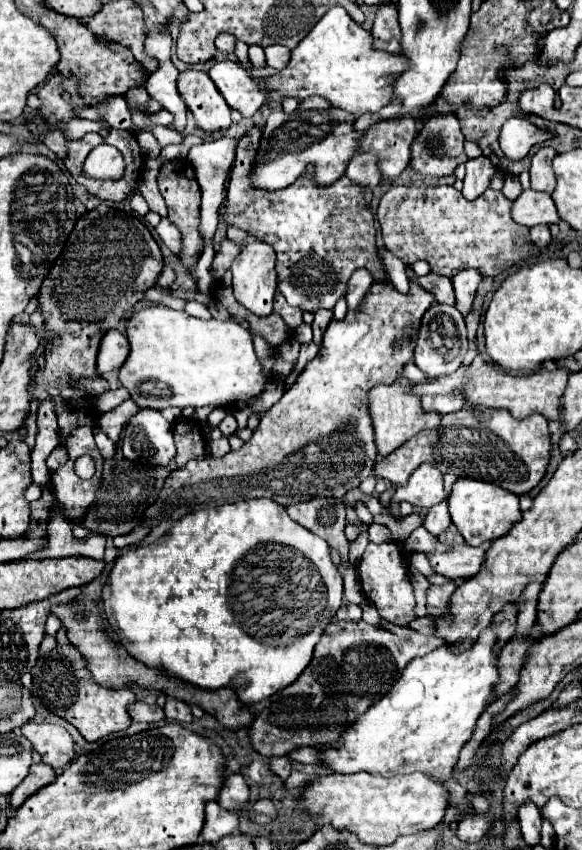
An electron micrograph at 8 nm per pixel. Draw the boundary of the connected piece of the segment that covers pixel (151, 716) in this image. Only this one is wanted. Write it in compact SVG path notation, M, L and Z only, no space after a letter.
M134 702L128 706L128 712L132 720L136 722L158 722L164 718L164 710L156 704L144 704L144 702Z

